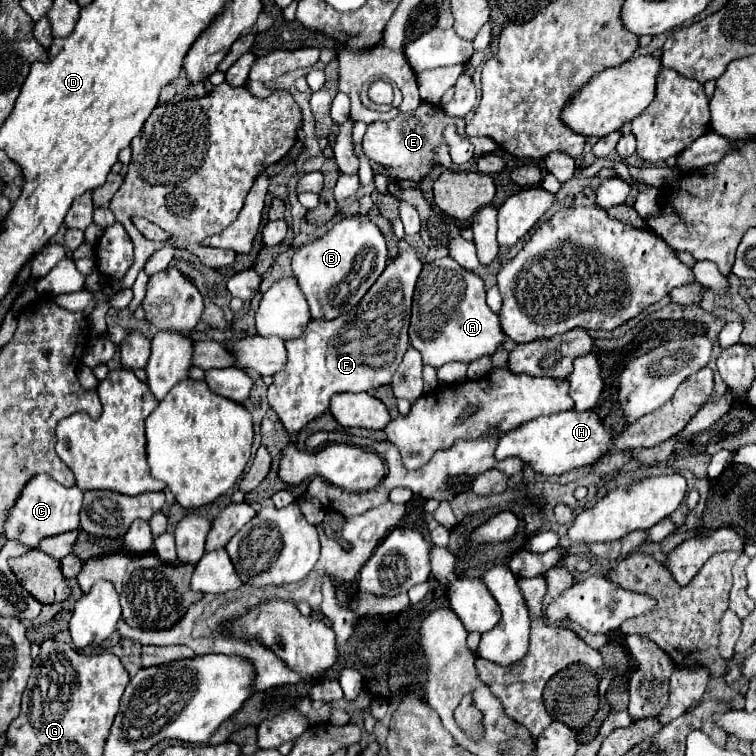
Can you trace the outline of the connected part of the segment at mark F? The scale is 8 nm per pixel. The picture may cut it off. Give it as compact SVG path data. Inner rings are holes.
M409 248L407 252L399 254L395 260L391 260L385 268L385 272L379 276L379 280L369 288L369 292L363 296L363 300L351 310L351 314L341 314L335 320L311 320L303 332L303 336L295 340L287 340L287 352L289 362L287 366L273 376L273 384L269 386L269 404L279 414L281 422L285 424L287 432L295 438L295 434L305 426L311 418L321 416L329 408L329 400L337 392L367 392L371 388L379 388L385 384L391 384L391 378L399 366L399 360L403 358L407 346L409 346L409 316L411 316L411 296L417 282L417 276L421 272L423 262L419 260L417 252Z

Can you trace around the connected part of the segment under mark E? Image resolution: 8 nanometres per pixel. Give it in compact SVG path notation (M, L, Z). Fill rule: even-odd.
M423 102L417 110L413 112L405 112L399 114L395 120L391 122L373 122L367 126L365 138L363 138L363 152L365 156L369 156L371 160L387 166L391 170L393 180L423 180L429 172L429 168L433 164L443 164L449 170L455 170L447 148L441 142L441 132L445 130L445 126L455 124L457 132L465 138L465 122L461 118L451 118L447 114L443 114L437 106ZM441 152L441 160L437 160L437 154Z

